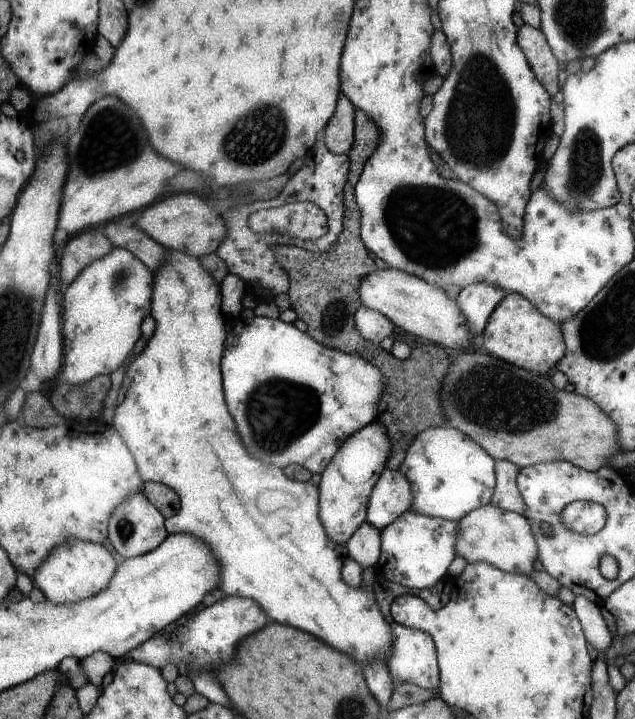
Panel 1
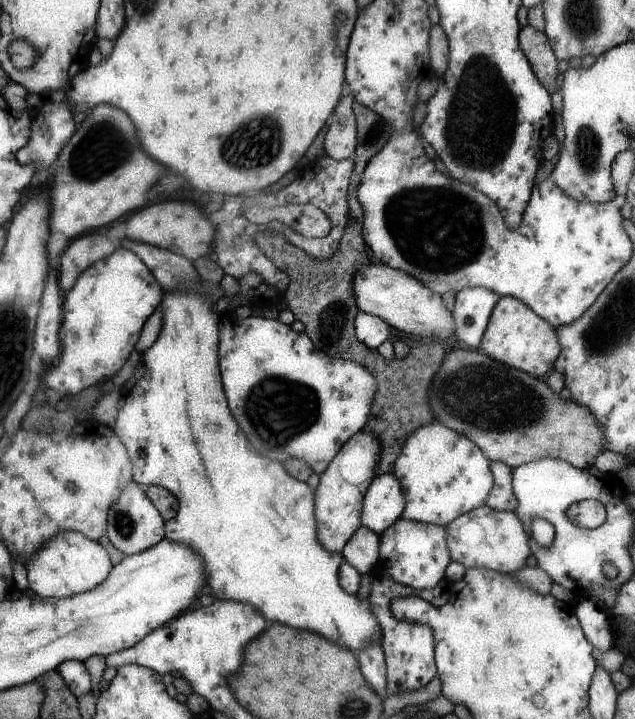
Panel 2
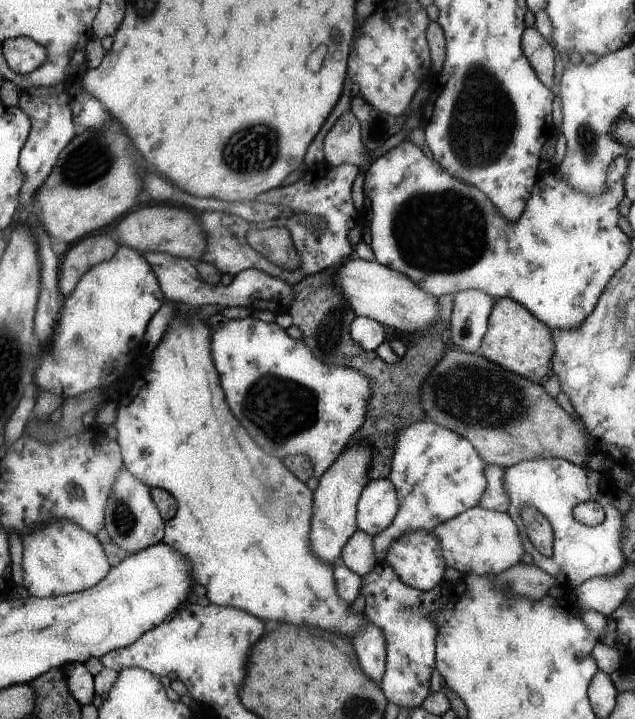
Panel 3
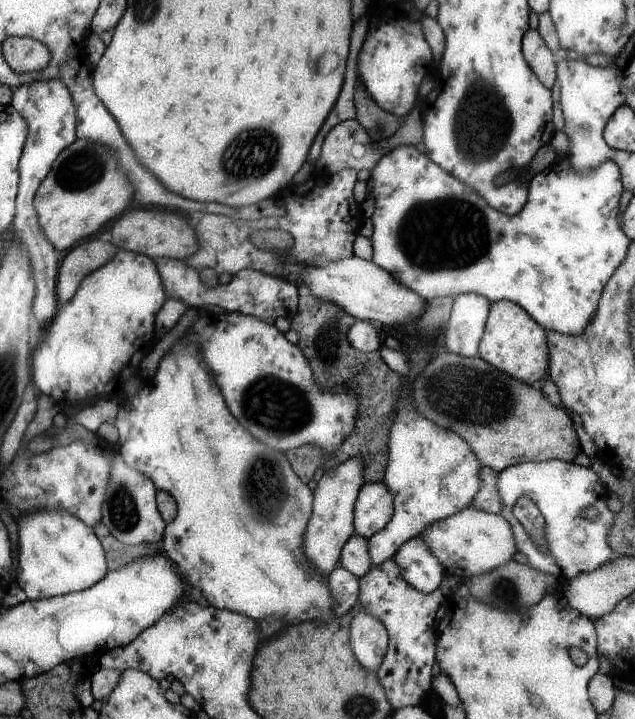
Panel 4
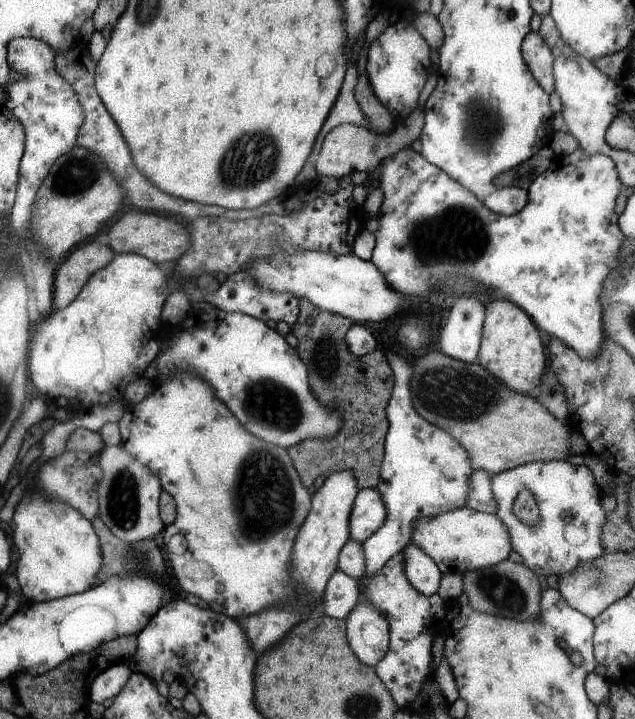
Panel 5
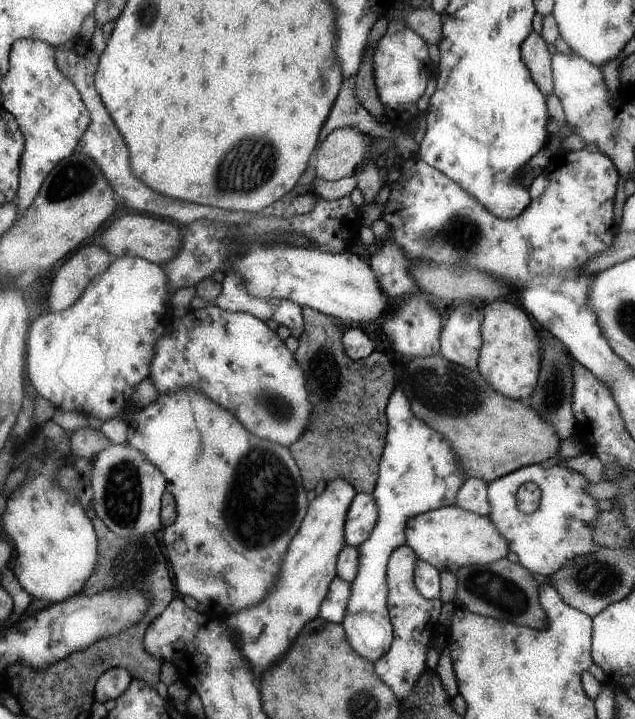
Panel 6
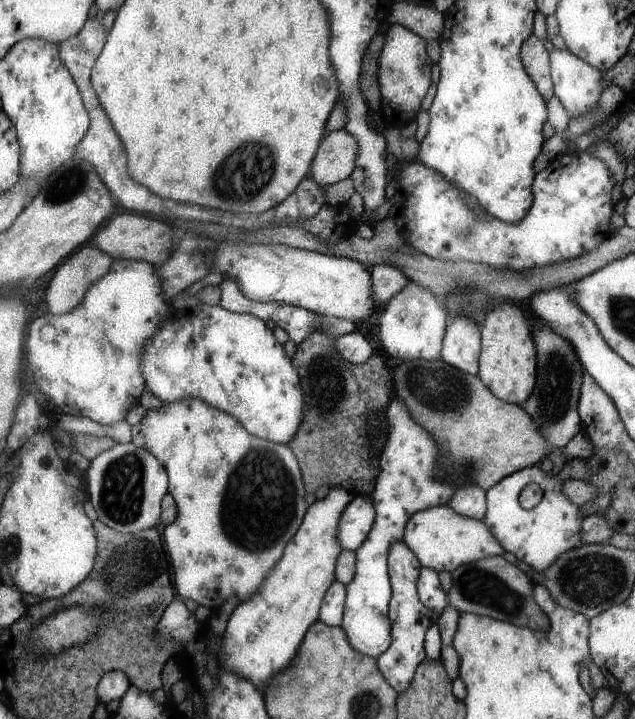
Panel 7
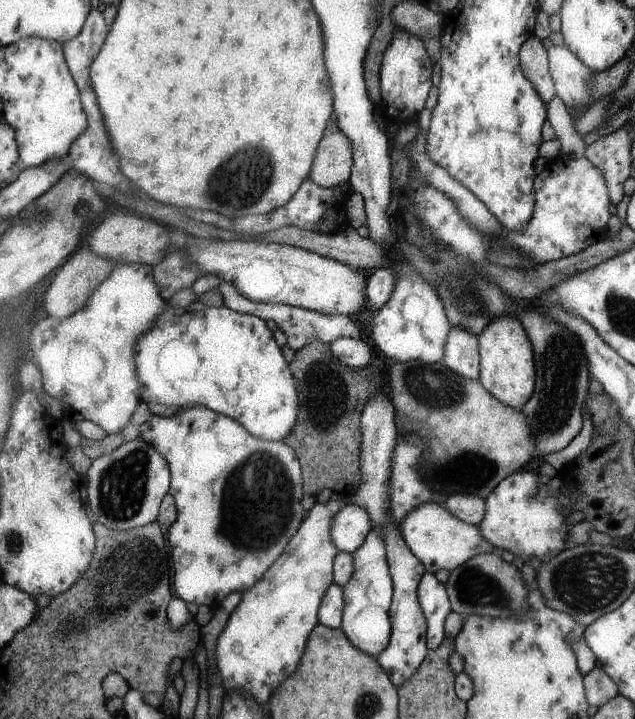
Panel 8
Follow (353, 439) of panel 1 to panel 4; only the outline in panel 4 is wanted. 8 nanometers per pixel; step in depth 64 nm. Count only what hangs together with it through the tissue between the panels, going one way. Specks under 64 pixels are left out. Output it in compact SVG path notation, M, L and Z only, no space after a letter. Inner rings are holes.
M351 458L347 462L337 464L335 468L327 470L323 476L319 476L317 488L313 490L313 504L311 504L311 518L307 522L305 534L303 534L303 552L307 562L321 572L323 576L331 574L341 558L341 550L345 542L355 534L353 518L355 518L355 500L359 496L361 486L365 484L361 478L361 466L363 462L359 458Z

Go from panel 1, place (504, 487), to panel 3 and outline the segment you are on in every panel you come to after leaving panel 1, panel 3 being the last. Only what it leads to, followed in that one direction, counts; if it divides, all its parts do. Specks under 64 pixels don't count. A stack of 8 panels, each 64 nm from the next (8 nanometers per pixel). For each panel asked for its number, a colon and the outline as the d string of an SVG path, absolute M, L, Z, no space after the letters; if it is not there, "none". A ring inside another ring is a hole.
2: M493 462L491 474L493 474L493 488L489 490L485 506L499 512L515 512L517 498L513 494L513 484L511 484L513 468L509 468L505 462Z
3: M485 466L483 470L487 476L487 490L481 494L481 500L479 500L479 508L485 508L485 510L493 510L493 512L501 512L505 514L507 508L509 508L509 496L507 496L507 490L503 486L503 474L505 474L505 468L501 466Z

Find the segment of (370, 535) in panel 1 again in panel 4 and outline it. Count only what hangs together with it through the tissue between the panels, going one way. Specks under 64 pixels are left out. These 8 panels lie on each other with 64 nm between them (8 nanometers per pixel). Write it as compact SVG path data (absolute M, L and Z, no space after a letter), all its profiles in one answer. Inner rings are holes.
M353 534L345 542L345 546L339 554L341 554L339 566L345 568L349 574L355 574L357 578L363 578L373 566L369 550L367 550L367 538L363 538L359 534Z

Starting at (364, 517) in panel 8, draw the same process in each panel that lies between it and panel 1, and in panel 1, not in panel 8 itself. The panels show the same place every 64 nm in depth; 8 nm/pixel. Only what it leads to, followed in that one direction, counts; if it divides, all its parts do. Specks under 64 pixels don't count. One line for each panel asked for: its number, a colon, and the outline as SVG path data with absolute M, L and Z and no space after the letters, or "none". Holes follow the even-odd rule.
1: M383 470L367 500L365 522L373 524L377 530L383 530L399 514L409 510L411 504L413 494L405 474L399 470Z
2: M393 474L375 476L363 496L361 526L383 534L405 510L405 494L399 480Z
3: M389 478L369 480L357 502L357 530L377 536L385 530L399 510L399 498Z
4: M385 482L363 484L355 500L353 512L355 512L353 518L355 534L369 540L373 534L383 530L389 524L391 516L395 514L393 498L387 490L387 484Z
5: M377 488L359 490L349 516L349 540L365 542L375 530L383 526L387 518L387 508L381 500Z
6: M355 494L343 520L343 544L359 548L377 522L377 506L373 494Z
7: M353 496L353 500L339 514L335 538L341 550L355 552L367 538L375 522L375 508L369 496Z

